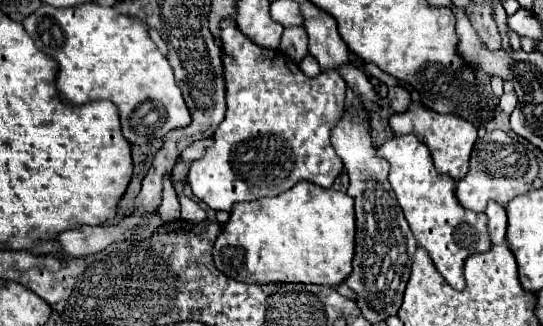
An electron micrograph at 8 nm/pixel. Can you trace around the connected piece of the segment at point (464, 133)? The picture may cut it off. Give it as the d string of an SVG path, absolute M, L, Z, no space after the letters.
M412 101L410 107L408 107L408 111L404 111L402 115L392 115L390 117L390 127L392 127L394 135L412 133L422 143L426 143L426 147L432 153L434 167L440 173L452 177L454 181L460 181L466 175L466 171L468 171L468 159L470 159L472 147L474 147L474 143L478 139L478 129L470 121L464 121L462 117L442 115L442 113L437 113L426 108L419 102Z

